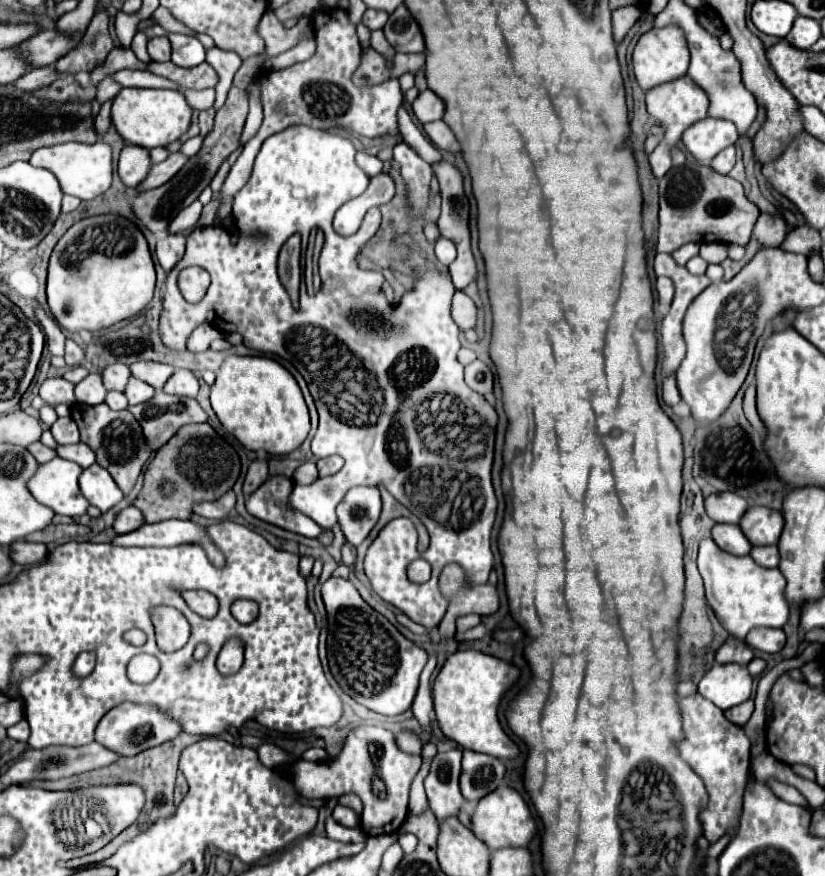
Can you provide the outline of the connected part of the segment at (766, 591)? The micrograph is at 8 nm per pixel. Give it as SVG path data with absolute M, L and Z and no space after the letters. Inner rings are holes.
M713 539L701 541L697 557L699 573L705 581L707 601L719 623L735 637L745 639L753 627L783 627L789 617L789 605L783 597L785 577L779 569L759 567L749 555L735 557L721 551Z

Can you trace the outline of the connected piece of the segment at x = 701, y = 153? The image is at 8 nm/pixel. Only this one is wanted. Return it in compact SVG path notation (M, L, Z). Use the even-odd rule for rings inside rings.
M705 117L703 121L697 121L683 133L681 141L685 143L687 151L703 163L709 163L719 151L723 151L729 145L735 145L739 139L739 133L731 121Z

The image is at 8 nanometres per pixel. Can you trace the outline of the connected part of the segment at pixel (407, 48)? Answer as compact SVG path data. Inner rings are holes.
M399 5L399 9L395 9L389 15L387 25L383 27L383 33L395 51L401 51L401 53L425 51L425 41L423 41L421 29L405 5Z

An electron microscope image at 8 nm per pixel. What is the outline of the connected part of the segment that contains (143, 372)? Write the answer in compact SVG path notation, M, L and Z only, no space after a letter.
M137 361L131 367L131 375L135 379L145 381L147 385L155 387L155 391L161 391L165 381L171 377L171 373L175 371L175 367L165 365L165 363L153 363L153 361Z

